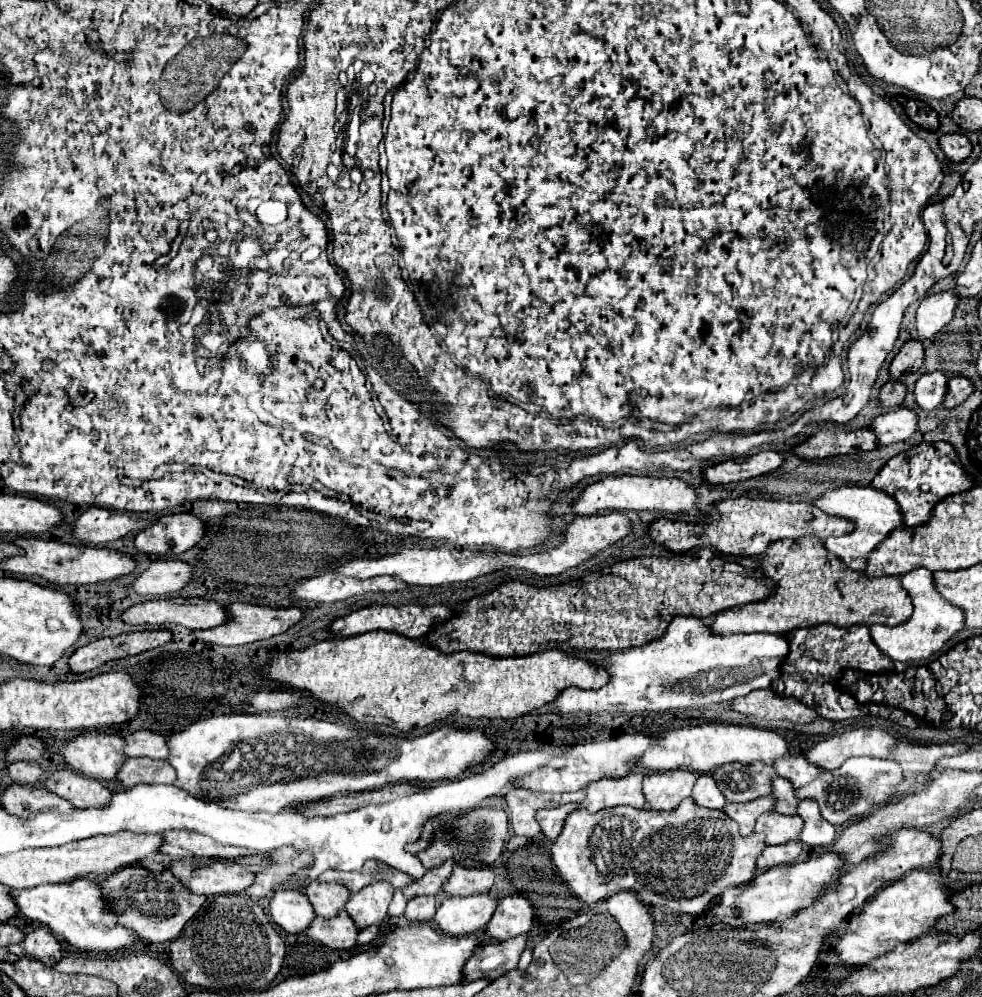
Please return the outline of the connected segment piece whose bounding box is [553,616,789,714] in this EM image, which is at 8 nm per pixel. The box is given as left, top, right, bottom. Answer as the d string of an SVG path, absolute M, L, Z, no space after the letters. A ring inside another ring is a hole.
M677 616L667 628L667 634L645 644L643 648L627 648L621 652L613 652L607 656L601 666L611 672L611 682L599 690L579 690L567 688L561 696L553 702L553 706L567 714L567 712L663 712L675 708L697 708L709 706L719 702L733 702L739 696L747 696L751 690L769 688L771 682L781 674L781 666L789 654L789 642L785 634L713 634L711 622L715 618L693 618L693 616ZM649 678L663 678L657 686L649 682Z

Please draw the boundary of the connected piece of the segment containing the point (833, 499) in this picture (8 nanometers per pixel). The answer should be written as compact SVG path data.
M839 486L839 488L827 490L823 496L819 496L815 500L815 506L821 508L823 512L829 512L829 514L849 516L857 524L857 530L853 530L851 534L825 540L825 548L829 548L829 552L835 552L849 568L853 568L857 572L865 572L869 552L873 552L893 530L905 528L903 514L901 514L897 500L893 496L887 496L885 492L881 492L877 488L871 488L871 486L869 488Z

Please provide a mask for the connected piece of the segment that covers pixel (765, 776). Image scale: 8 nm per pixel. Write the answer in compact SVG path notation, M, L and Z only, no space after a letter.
M725 764L711 772L727 802L749 802L769 796L769 780L775 776L773 766L757 764Z

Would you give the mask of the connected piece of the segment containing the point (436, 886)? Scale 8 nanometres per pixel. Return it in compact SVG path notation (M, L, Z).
M447 860L445 864L427 870L427 874L425 874L421 880L409 884L409 886L403 890L403 892L405 892L405 900L411 900L411 898L423 896L423 894L437 894L437 892L441 892L441 884L443 884L443 882L447 880L447 876L453 872L453 866L455 866L455 862L453 862L453 860Z

